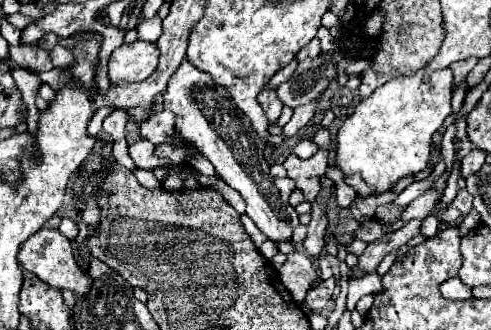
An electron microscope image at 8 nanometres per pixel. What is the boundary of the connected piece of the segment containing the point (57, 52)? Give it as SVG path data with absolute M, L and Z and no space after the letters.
M60 44L50 51L50 58L54 67L60 70L67 70L76 63L73 54Z

